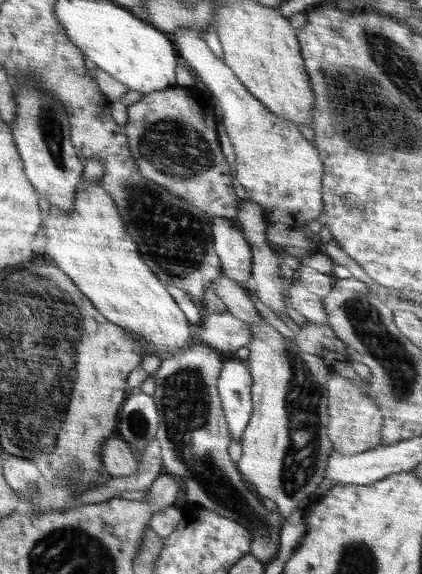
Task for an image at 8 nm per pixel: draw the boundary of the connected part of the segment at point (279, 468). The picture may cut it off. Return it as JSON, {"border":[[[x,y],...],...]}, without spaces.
{"border":[[[259,315],[259,324],[249,324],[253,339],[246,346],[250,350],[247,366],[253,378],[253,411],[241,438],[240,460],[235,463],[243,480],[254,486],[252,492],[261,496],[261,500],[273,500],[277,504],[278,512],[286,518],[297,510],[301,500],[308,499],[318,489],[318,484],[325,478],[328,457],[333,450],[328,427],[330,396],[327,380],[330,370],[319,354],[306,356],[294,340],[284,337],[262,319],[264,316]]]}

